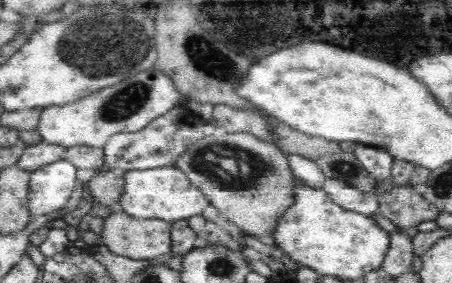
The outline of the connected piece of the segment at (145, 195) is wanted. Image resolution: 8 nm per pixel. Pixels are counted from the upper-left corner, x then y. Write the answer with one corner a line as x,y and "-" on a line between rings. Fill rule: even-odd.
175,167
134,170
125,175
127,191
121,197
118,208
135,217
157,218
172,223
201,215
211,205
211,198
207,197
199,187
193,186
191,181

